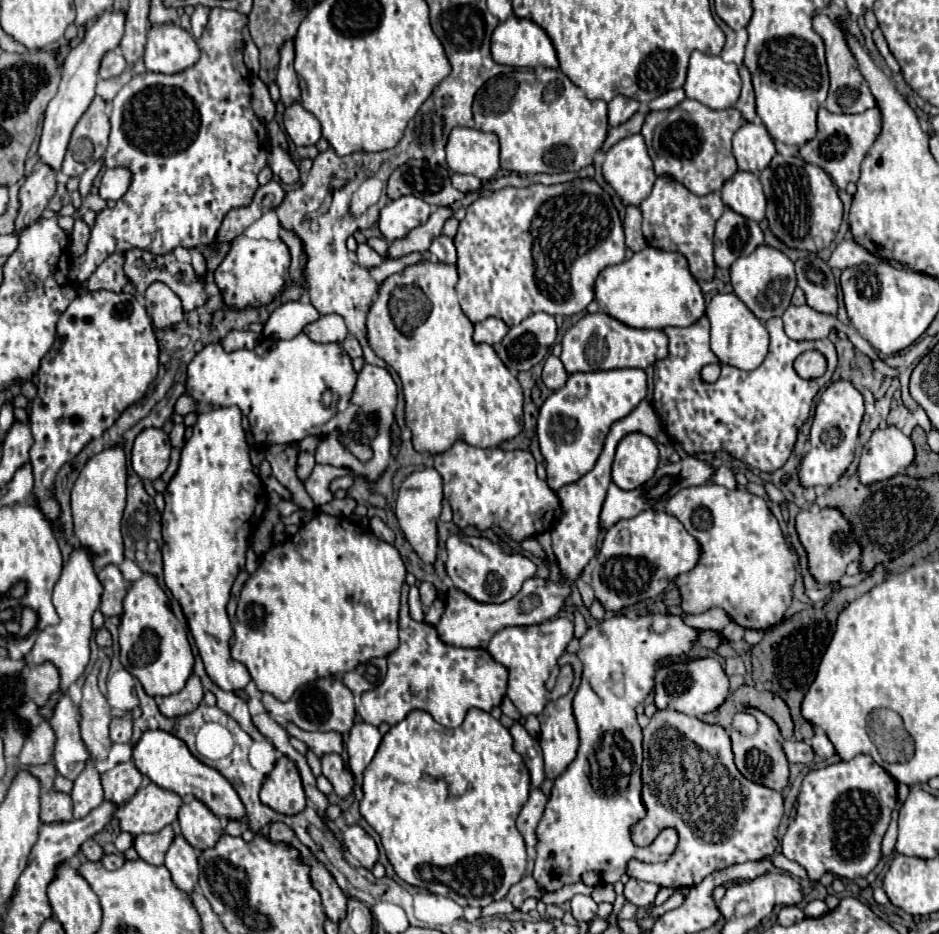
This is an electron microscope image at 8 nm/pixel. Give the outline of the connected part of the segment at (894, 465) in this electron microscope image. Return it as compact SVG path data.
M888 426L886 430L876 430L870 438L870 442L864 446L864 452L860 456L858 464L858 478L862 484L874 484L888 478L894 478L898 474L904 474L906 468L914 460L914 446L908 436L904 436L898 428Z

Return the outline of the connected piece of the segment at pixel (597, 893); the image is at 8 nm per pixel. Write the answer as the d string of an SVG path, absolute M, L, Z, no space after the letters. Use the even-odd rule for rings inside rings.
M605 883L597 885L594 888L594 890L593 890L592 894L591 894L591 897L594 899L594 901L597 904L602 903L602 902L606 902L606 901L607 902L611 901L610 903L613 903L613 901L615 901L615 892L614 892L614 890L606 889L604 884Z

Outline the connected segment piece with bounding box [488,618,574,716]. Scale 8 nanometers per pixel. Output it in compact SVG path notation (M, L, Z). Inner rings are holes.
M554 618L546 620L536 626L516 626L516 628L502 628L496 632L490 640L488 652L496 662L504 664L510 672L508 678L508 698L514 702L514 706L522 712L522 716L528 714L540 714L548 702L548 690L546 680L556 666L558 658L566 652L568 642L574 638L574 624L568 618Z

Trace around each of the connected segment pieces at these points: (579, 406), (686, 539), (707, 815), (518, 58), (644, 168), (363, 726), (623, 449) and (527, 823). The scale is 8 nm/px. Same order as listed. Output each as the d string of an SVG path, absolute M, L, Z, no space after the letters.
M622 368L570 374L568 382L546 398L538 416L538 440L546 460L548 486L552 490L560 490L590 472L602 452L610 424L628 416L646 398L646 394L648 380L644 370Z
M644 510L632 520L620 520L606 532L602 548L596 556L592 570L596 600L606 612L620 612L632 604L656 598L680 574L692 570L700 556L700 542L672 514Z
M658 710L642 732L644 732L642 802L646 806L646 816L634 826L632 840L636 842L636 846L650 846L662 830L674 828L678 832L678 844L666 862L644 864L640 860L630 860L626 866L628 876L658 886L692 888L712 872L748 860L762 860L774 854L778 846L776 828L784 816L782 806L784 798L780 792L750 782L738 772L733 752L730 750L728 732L722 726L710 726L698 718L686 716L676 710Z
M510 16L506 22L500 22L498 28L492 34L492 58L498 64L506 66L516 66L516 68L536 68L536 66L546 66L546 68L558 68L558 56L552 46L552 40L540 26L536 26L528 18L516 18Z
M634 134L634 136L620 140L618 144L614 144L606 152L606 160L602 164L602 174L604 174L604 180L614 188L614 192L618 194L618 198L624 206L632 206L632 204L638 206L644 198L648 198L648 194L652 192L652 186L656 182L656 174L652 170L652 160L648 156L644 138L640 134Z
M356 722L356 724L352 726L352 730L350 730L348 744L346 744L346 752L348 752L350 770L354 772L354 778L356 778L354 797L359 802L363 798L362 772L364 772L364 768L370 764L370 760L374 758L380 740L382 740L382 734L380 734L378 728L372 726L372 724Z
M634 432L620 440L612 464L612 482L622 490L634 490L648 482L658 468L658 448L646 434Z
M532 788L530 790L530 798L524 804L524 808L520 810L520 816L516 820L520 834L524 836L524 842L528 848L536 848L538 844L538 836L536 836L536 828L544 816L544 808L546 808L546 796L542 794L542 790Z

